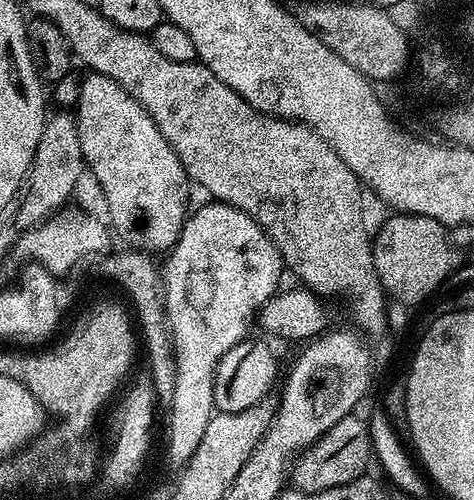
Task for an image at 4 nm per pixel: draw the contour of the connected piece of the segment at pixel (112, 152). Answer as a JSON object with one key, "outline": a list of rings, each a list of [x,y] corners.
{"outline":[[[93,72],[87,75],[82,78],[76,107],[78,135],[85,165],[95,174],[103,189],[109,225],[117,237],[119,234],[124,241],[131,242],[142,250],[169,251],[178,243],[182,226],[188,217],[186,205],[190,202],[192,183],[184,164],[180,164],[170,142],[164,140],[160,128],[156,128],[148,112],[144,112],[141,104],[128,92],[124,92],[124,88],[116,84],[116,80]]]}

